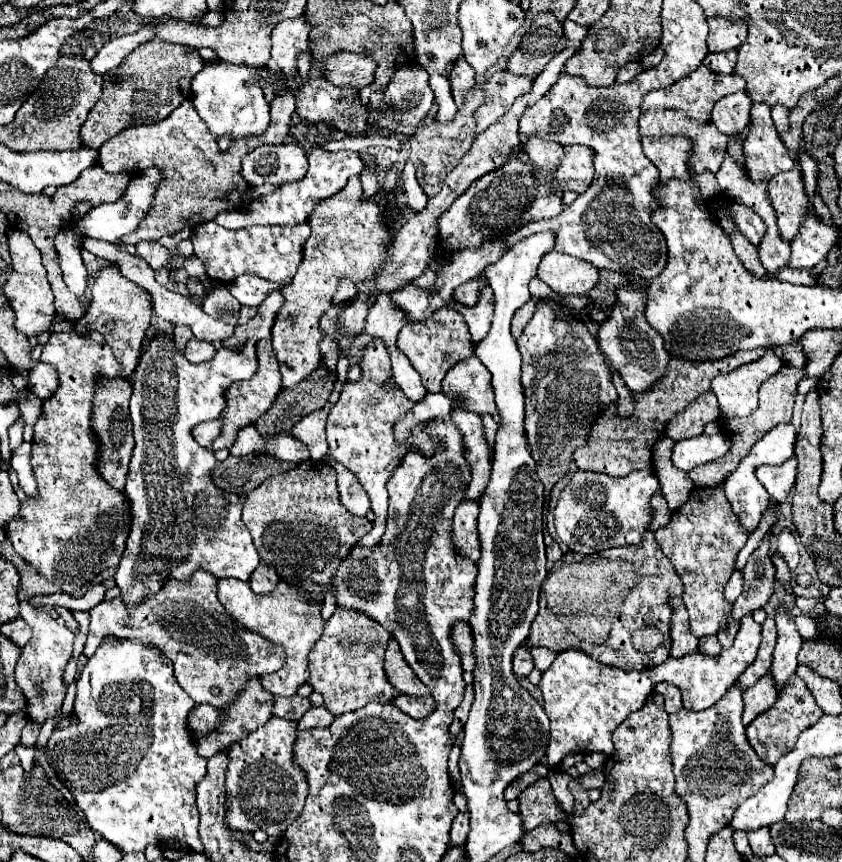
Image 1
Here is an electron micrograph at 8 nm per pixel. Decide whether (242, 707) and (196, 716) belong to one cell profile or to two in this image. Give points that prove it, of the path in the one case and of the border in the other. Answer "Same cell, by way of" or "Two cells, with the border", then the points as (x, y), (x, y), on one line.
Two cells, with the border (192, 733), (196, 733), (196, 735), (209, 735), (218, 731), (225, 721), (221, 709)

